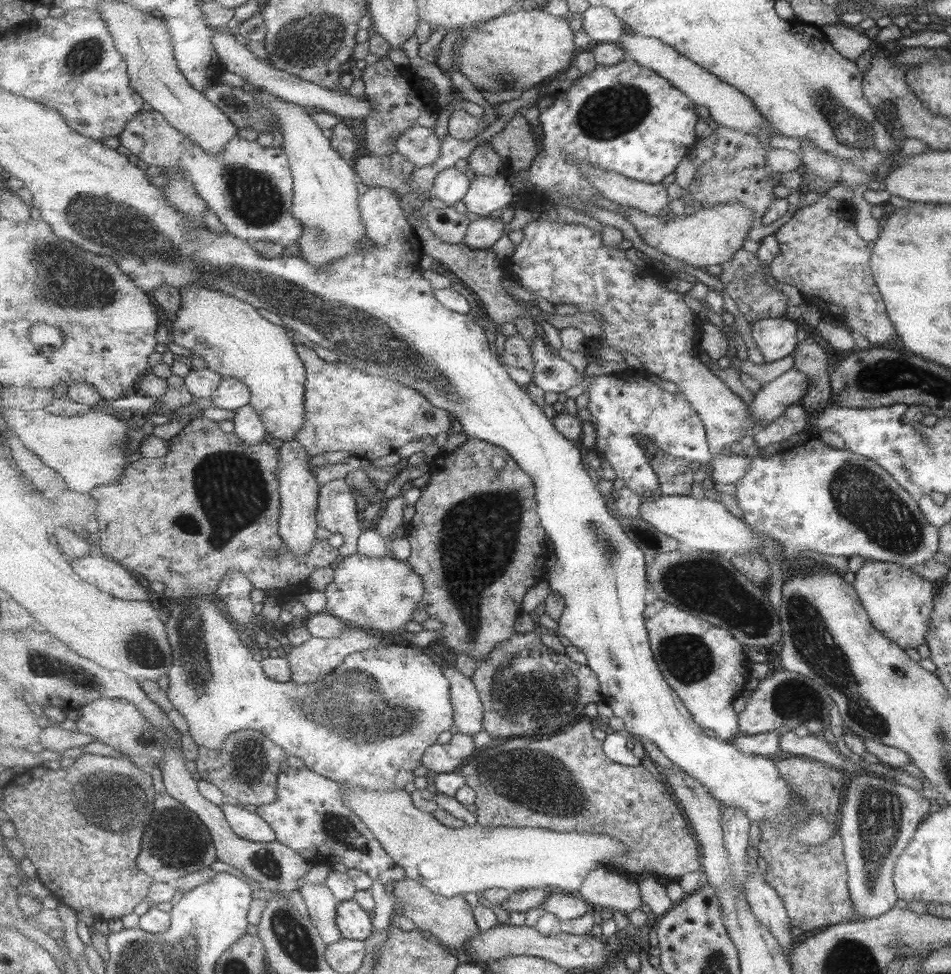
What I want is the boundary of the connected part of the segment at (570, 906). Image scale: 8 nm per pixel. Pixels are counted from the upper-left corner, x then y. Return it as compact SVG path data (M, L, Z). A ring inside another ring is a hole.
M561 891L551 893L541 906L542 911L552 913L559 922L577 920L587 915L591 909L591 904L581 896Z

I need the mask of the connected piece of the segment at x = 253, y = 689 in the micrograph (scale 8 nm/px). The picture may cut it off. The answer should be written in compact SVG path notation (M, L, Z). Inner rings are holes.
M195 593L191 598L175 599L172 602L173 610L166 623L174 656L174 665L168 672L170 676L168 697L174 708L185 718L190 736L198 746L212 748L219 752L224 749L224 742L233 733L241 730L255 730L265 733L275 744L281 745L281 748L284 748L289 756L300 758L313 772L320 774L320 776L325 776L325 778L339 784L356 785L371 791L393 792L405 790L405 786L415 780L415 768L422 766L422 760L428 748L437 744L437 738L443 732L451 730L453 725L456 724L453 704L451 704L451 688L449 688L448 677L443 676L443 670L429 656L422 654L418 649L413 649L412 645L381 645L374 649L364 650L361 653L353 653L331 674L311 684L297 684L293 680L289 682L275 681L265 674L262 661L255 661L255 658L253 658L254 652L241 642L237 627L235 627L232 619L223 610L219 600L216 600L216 596Z

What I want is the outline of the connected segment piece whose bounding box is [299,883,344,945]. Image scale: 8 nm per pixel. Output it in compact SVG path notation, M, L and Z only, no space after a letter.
M305 883L299 891L306 902L308 915L317 926L326 944L330 945L343 939L337 927L336 917L340 900L333 894L329 885Z

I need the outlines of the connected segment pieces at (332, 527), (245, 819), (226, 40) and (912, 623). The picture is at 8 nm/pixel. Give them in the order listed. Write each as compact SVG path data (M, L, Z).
M333 479L320 487L317 520L319 527L346 538L340 548L341 558L358 553L358 540L364 531L359 523L357 500L347 479Z
M228 801L221 808L229 825L241 838L257 843L277 841L275 830L256 812L249 812L241 806L235 806L233 801Z
M226 28L215 29L212 36L213 46L216 48L216 53L220 56L220 62L225 67L227 73L233 73L253 86L258 86L267 92L272 92L274 96L282 98L285 102L293 102L299 106L305 107L307 110L320 110L335 114L344 121L349 121L354 118L366 119L371 116L373 106L366 95L362 99L355 97L347 92L346 89L339 91L329 90L319 86L318 83L303 80L301 77L295 76L288 71L278 69L271 62L257 58L245 44L237 41L236 33L233 30Z
M864 561L850 577L861 606L868 613L873 626L902 649L917 648L924 643L928 622L931 620L932 582L919 577L909 567L890 562Z

